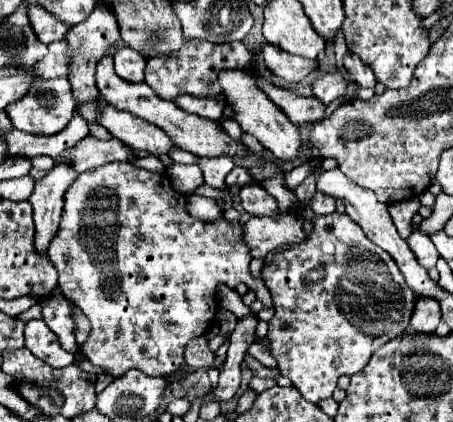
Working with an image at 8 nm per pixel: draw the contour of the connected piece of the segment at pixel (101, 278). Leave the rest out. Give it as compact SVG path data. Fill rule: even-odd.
M113 162L107 166L101 166L93 172L83 172L77 176L77 180L71 184L71 188L65 194L65 208L63 208L63 218L61 218L61 226L57 236L51 240L49 246L49 260L51 264L57 268L59 274L59 288L63 290L63 296L67 300L71 300L73 304L77 304L83 314L91 320L91 332L87 342L81 346L83 356L103 368L107 374L111 376L123 376L127 370L137 368L149 376L169 376L173 372L179 370L179 366L183 364L183 350L187 346L189 340L203 336L205 330L211 326L211 320L215 318L217 312L217 286L225 284L229 288L237 288L239 282L247 284L249 290L253 290L257 294L257 298L263 302L263 306L273 306L271 302L271 294L269 290L263 286L263 282L259 278L253 278L249 272L249 262L253 260L251 250L247 248L247 244L243 242L243 226L239 222L227 222L225 216L221 214L221 218L217 218L215 222L201 222L197 218L193 218L187 208L185 208L185 196L175 192L171 186L171 180L167 174L159 174L159 172L149 172L143 168L137 168L129 162Z

